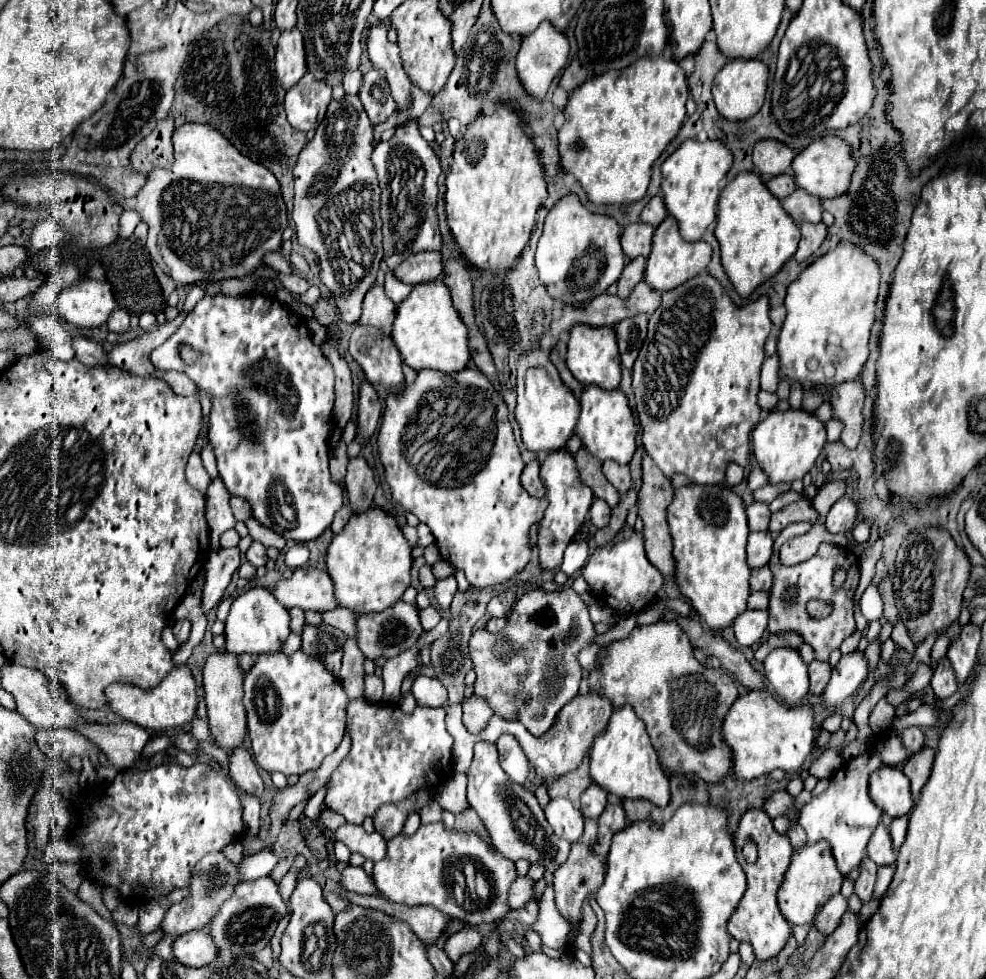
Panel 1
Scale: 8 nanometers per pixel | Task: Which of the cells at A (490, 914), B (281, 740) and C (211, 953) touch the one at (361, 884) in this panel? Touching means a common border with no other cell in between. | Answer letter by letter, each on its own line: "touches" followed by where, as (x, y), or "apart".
A: touches (374, 884)
B: apart
C: apart

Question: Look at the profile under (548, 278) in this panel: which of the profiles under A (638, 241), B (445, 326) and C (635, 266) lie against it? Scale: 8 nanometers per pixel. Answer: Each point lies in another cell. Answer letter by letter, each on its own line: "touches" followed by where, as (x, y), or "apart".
A: touches (621, 246)
B: apart
C: touches (622, 271)

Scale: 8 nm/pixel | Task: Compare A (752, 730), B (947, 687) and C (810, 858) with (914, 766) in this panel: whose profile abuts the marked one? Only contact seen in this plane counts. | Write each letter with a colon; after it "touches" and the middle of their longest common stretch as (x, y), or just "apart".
A: apart
B: apart
C: apart

